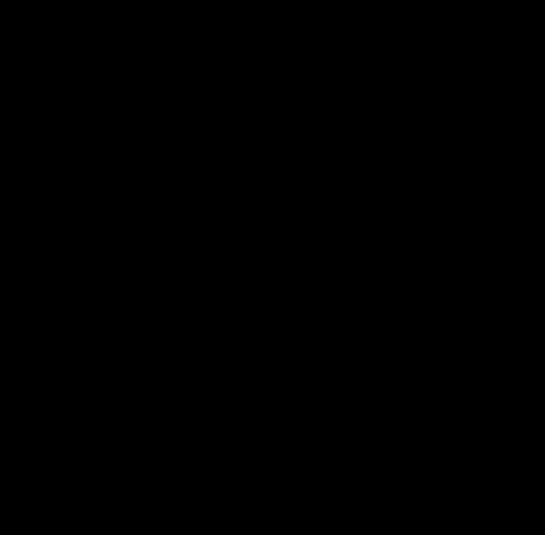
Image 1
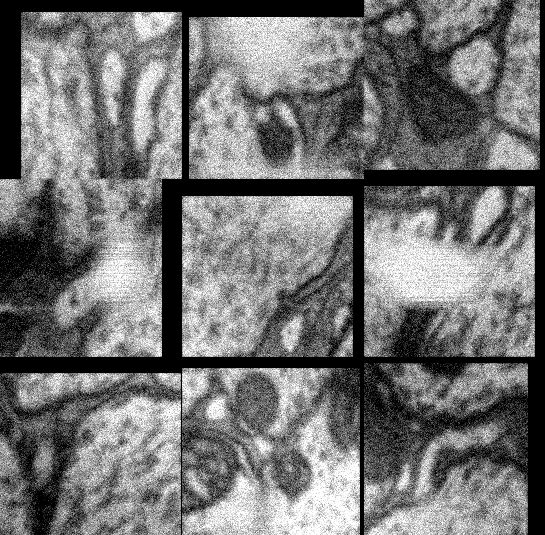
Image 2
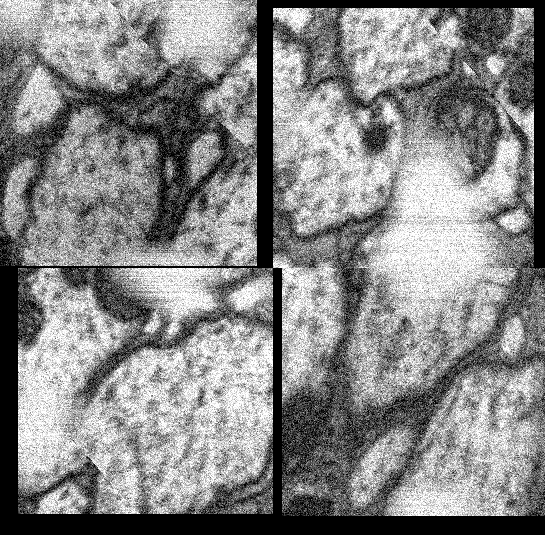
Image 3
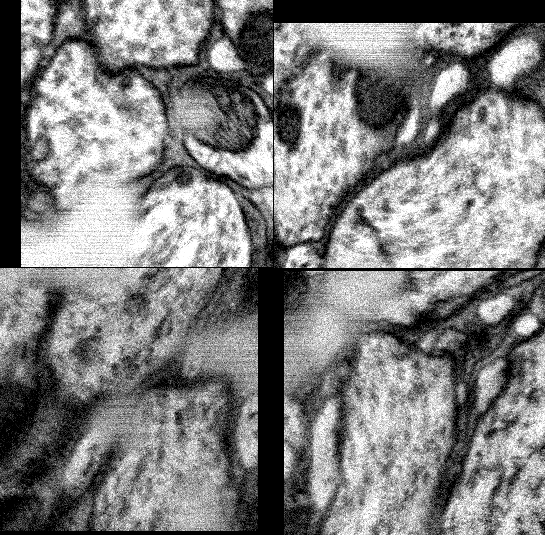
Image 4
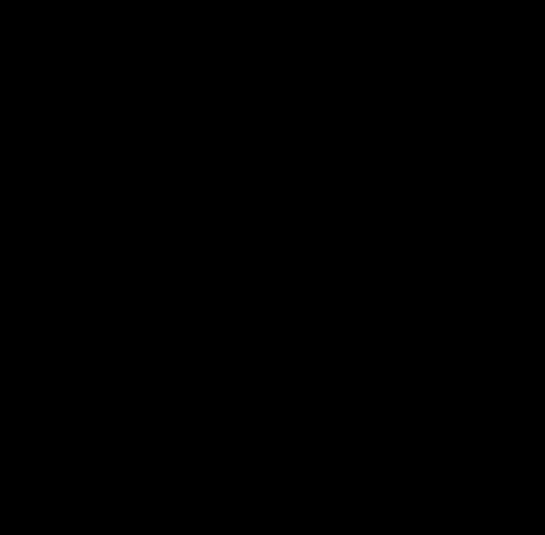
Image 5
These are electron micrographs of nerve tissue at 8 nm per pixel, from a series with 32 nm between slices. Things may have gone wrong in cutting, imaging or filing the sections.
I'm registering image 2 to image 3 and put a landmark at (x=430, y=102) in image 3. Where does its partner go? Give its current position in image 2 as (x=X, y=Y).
(x=331, y=111)

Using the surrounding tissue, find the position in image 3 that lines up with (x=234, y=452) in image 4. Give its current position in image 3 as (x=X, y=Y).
(x=542, y=442)

